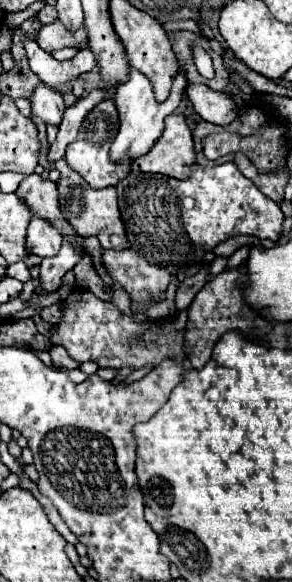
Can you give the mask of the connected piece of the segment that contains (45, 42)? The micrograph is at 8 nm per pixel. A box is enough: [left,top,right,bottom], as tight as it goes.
[35,20,87,52]

